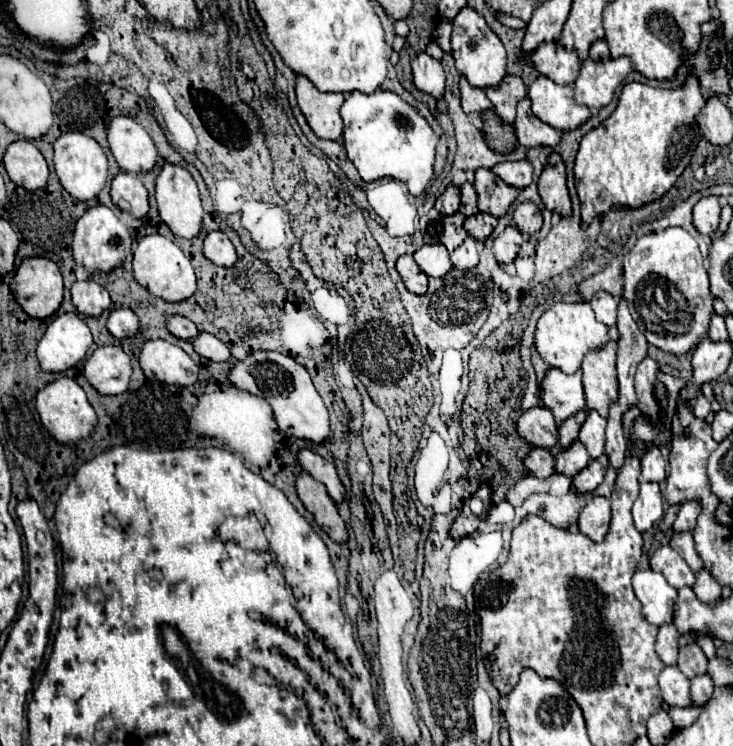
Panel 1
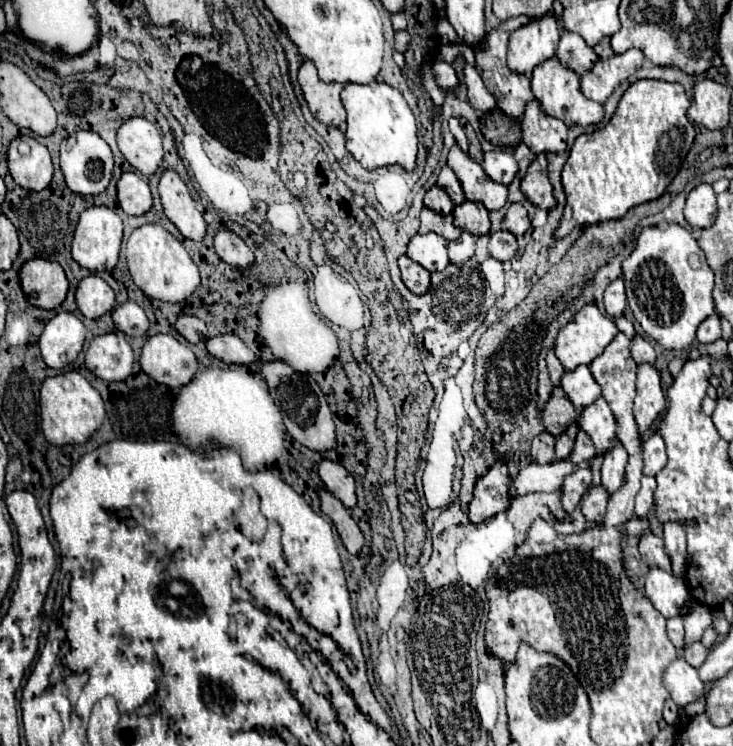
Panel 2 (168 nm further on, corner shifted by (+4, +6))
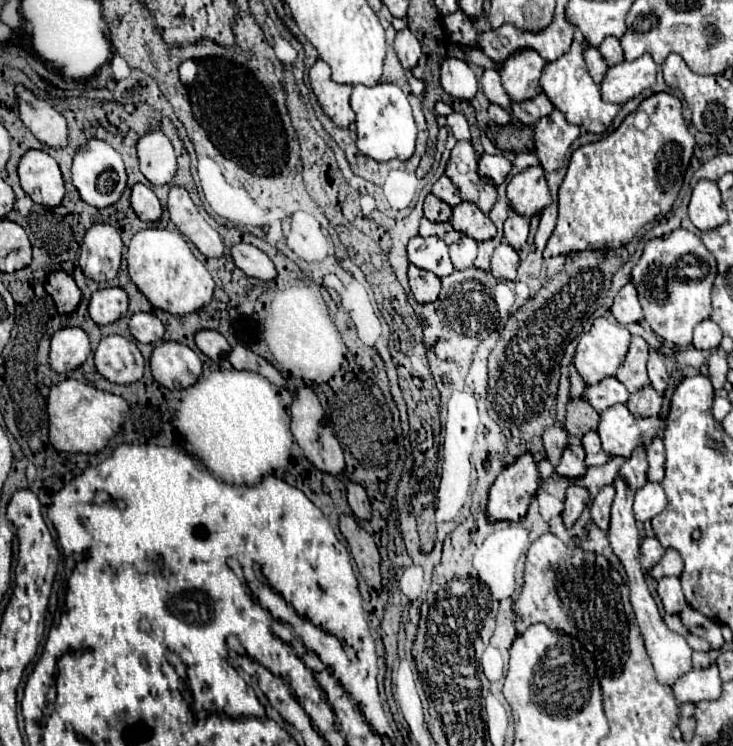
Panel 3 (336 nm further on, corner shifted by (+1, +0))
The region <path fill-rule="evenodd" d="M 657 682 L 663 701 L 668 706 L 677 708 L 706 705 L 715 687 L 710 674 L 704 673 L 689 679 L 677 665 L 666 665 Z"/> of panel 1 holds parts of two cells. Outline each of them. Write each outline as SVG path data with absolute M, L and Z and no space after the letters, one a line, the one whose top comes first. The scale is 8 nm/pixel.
M666 665L657 678L663 701L670 707L691 708L691 679L677 665Z
M704 673L695 678L691 678L691 698L693 707L706 705L713 694L714 687L714 682L712 678L710 678L710 674Z

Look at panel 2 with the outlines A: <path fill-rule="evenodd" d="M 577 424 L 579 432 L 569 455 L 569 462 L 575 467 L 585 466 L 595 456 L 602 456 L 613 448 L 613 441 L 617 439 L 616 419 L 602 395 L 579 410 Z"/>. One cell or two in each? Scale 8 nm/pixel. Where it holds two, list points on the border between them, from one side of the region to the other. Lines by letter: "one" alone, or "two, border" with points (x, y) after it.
A: two, border (579, 429), (591, 441), (595, 455)

